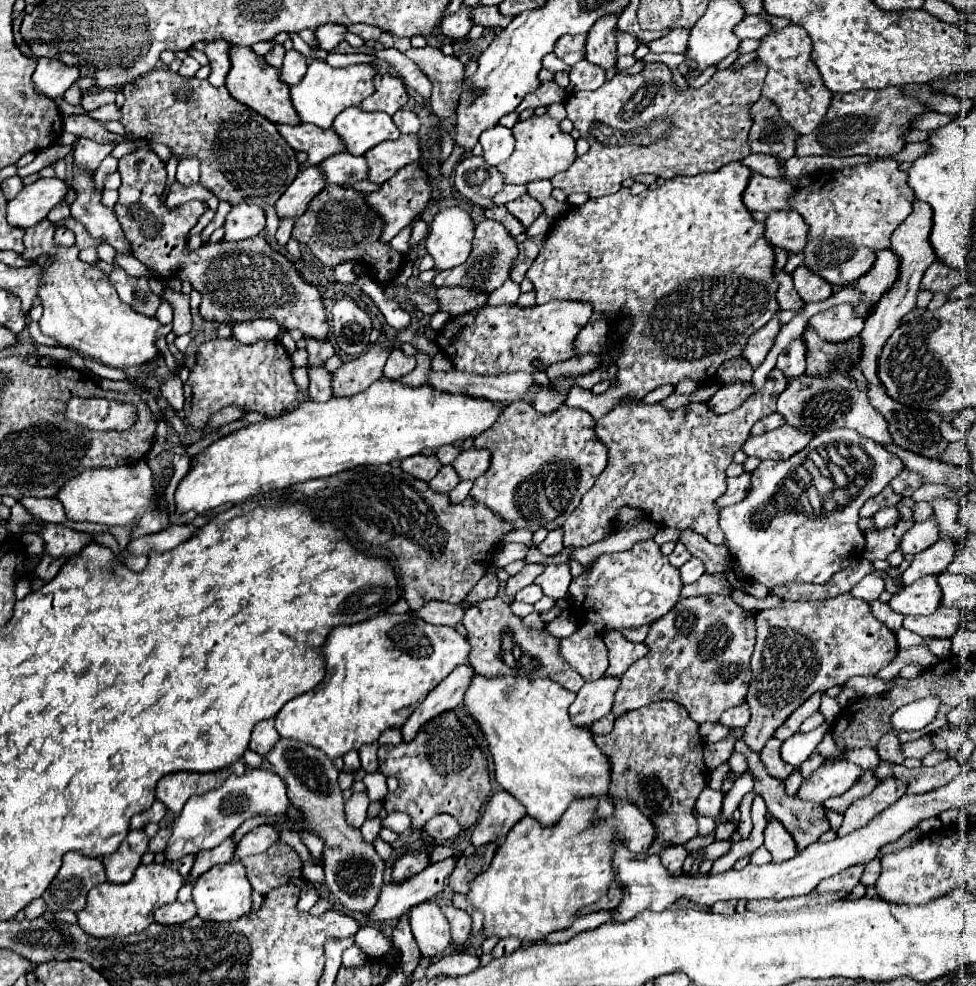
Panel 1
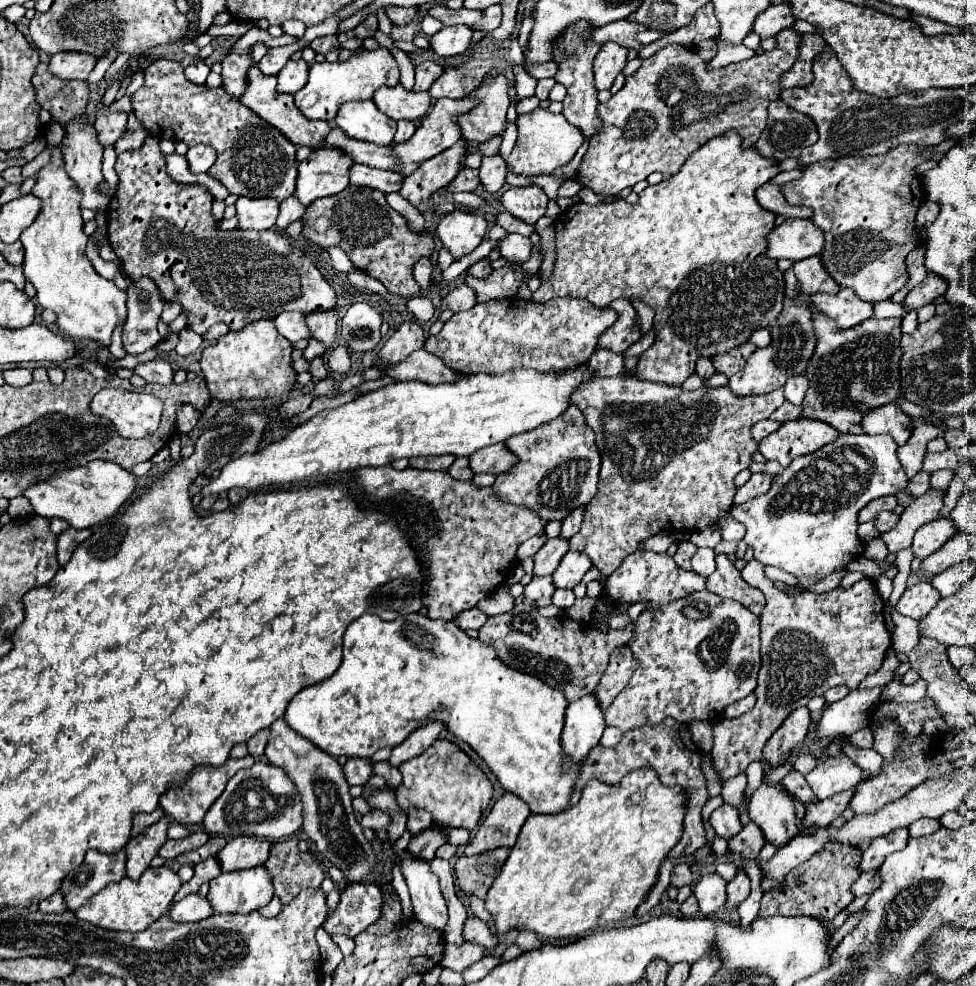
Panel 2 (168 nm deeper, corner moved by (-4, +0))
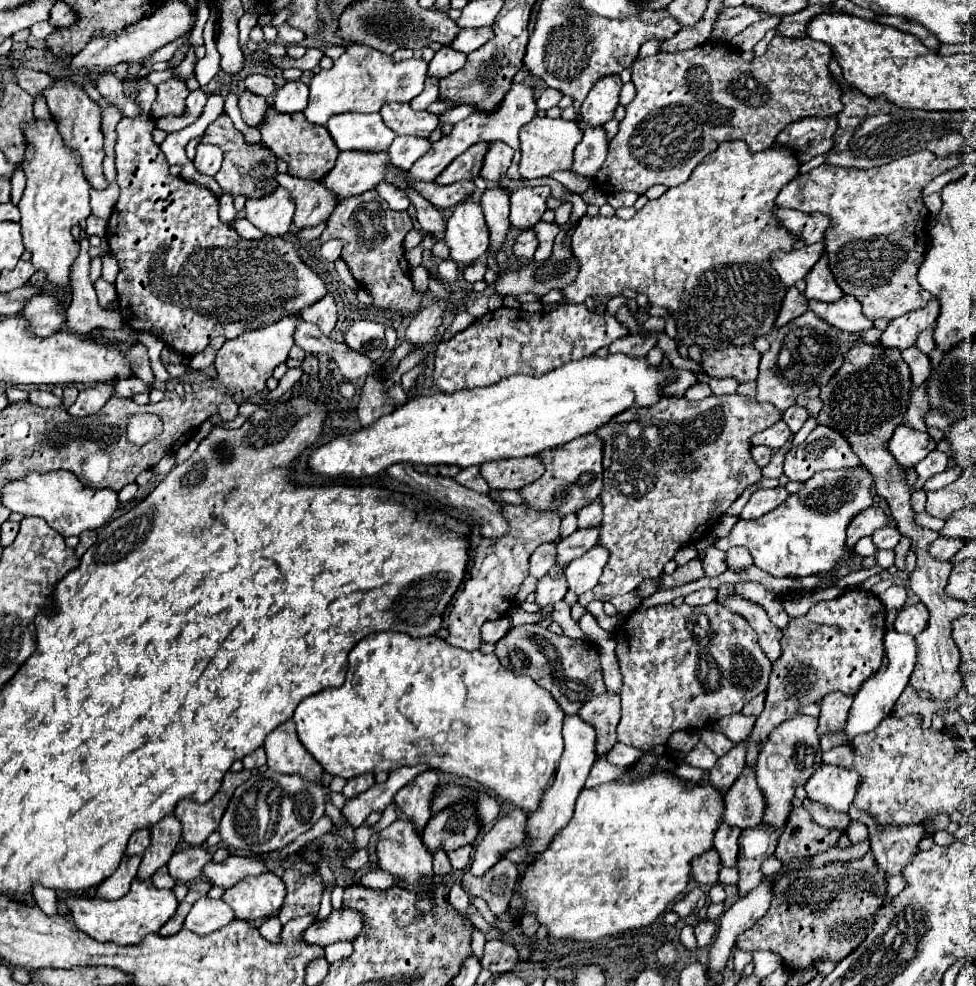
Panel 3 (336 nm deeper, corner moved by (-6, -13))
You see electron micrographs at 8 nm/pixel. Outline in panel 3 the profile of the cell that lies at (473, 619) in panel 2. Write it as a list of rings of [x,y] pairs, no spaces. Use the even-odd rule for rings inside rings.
[[[508,616],[492,620],[492,622],[486,622],[482,626],[482,640],[484,642],[498,642],[500,638],[504,638],[504,634],[508,634],[510,628],[512,628],[512,622],[510,622]]]

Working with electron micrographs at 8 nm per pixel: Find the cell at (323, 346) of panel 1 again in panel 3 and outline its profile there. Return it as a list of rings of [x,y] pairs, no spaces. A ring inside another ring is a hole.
[[[326,294],[316,304],[304,308],[304,312],[300,314],[306,322],[314,322],[322,330],[322,334],[330,334],[332,328],[336,326],[336,304],[332,294]]]

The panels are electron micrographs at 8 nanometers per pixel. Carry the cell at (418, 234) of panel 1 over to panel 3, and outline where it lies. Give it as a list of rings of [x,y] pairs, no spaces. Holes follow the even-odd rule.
[[[368,190],[360,196],[352,196],[344,202],[338,202],[336,210],[328,218],[328,226],[320,236],[320,242],[330,238],[340,238],[344,242],[342,260],[348,264],[356,282],[368,290],[374,298],[374,306],[392,308],[392,310],[410,310],[420,308],[422,294],[412,290],[410,266],[404,258],[404,236],[412,230],[412,220],[408,212],[392,212],[384,200],[380,200],[376,190]]]

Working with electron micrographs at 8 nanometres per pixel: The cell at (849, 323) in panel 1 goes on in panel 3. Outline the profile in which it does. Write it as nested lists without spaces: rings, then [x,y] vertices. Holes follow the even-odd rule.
[[[844,294],[836,302],[818,302],[808,300],[808,308],[828,324],[844,330],[844,332],[860,332],[872,328],[874,322],[862,314],[862,308],[856,298]]]

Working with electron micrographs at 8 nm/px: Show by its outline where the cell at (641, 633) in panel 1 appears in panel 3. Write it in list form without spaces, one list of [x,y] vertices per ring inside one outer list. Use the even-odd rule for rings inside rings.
[[[540,624],[512,628],[496,644],[494,654],[506,670],[514,674],[526,674],[534,678],[542,688],[546,688],[554,696],[558,706],[564,710],[564,714],[576,714],[584,702],[606,692],[598,652],[590,644],[570,640],[564,634],[556,636]]]

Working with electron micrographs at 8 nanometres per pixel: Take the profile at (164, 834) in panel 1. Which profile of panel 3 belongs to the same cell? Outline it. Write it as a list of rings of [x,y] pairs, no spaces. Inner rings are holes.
[[[190,846],[176,850],[174,856],[168,862],[170,876],[176,878],[178,882],[194,882],[200,874],[204,864],[212,860],[212,854],[200,846]]]

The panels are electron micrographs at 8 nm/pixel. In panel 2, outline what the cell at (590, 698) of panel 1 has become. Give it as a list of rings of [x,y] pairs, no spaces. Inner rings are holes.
[[[586,695],[566,709],[566,723],[562,731],[562,747],[572,759],[584,761],[590,749],[604,733],[604,713],[594,695]]]

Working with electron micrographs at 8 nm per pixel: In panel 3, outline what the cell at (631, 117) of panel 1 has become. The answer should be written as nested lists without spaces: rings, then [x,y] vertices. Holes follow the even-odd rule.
[[[774,36],[768,50],[752,62],[742,60],[732,44],[706,42],[684,52],[660,52],[648,58],[636,58],[632,64],[632,82],[636,82],[636,98],[626,106],[626,118],[610,144],[608,158],[600,168],[594,184],[606,192],[636,192],[644,194],[654,184],[678,186],[686,182],[692,170],[718,148],[724,140],[746,140],[752,152],[766,150],[776,136],[792,122],[808,116],[836,116],[842,108],[840,88],[832,84],[828,64],[832,50],[828,44],[812,38]]]

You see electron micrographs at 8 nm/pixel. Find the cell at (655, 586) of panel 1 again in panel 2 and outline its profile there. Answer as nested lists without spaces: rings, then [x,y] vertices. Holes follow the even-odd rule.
[[[636,551],[630,553],[614,571],[612,575],[606,577],[606,585],[602,589],[602,595],[614,605],[634,605],[634,603],[644,603],[646,609],[650,607],[662,607],[666,603],[678,601],[694,591],[704,589],[706,579],[692,573],[692,571],[682,571],[676,567],[674,559],[668,553],[654,553],[654,551]]]

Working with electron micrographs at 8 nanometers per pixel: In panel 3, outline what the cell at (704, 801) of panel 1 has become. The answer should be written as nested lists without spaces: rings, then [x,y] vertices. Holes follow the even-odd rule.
[[[720,824],[720,828],[716,830],[714,836],[714,848],[720,854],[720,860],[724,866],[734,868],[736,860],[738,860],[738,836],[740,836],[740,828],[732,828],[728,824]]]

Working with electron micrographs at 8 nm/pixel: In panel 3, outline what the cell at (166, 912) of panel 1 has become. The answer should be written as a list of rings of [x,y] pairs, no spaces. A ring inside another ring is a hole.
[[[204,896],[192,906],[184,928],[194,934],[204,936],[204,934],[212,934],[212,932],[228,926],[232,922],[232,918],[234,918],[234,912],[232,912],[232,908],[228,908],[228,904],[224,900],[214,900],[214,898]]]

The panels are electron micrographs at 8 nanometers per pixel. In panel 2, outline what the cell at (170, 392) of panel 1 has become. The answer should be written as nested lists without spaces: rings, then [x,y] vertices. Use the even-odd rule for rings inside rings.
[[[148,361],[138,365],[134,373],[144,377],[146,383],[174,383],[174,371],[166,361]]]

